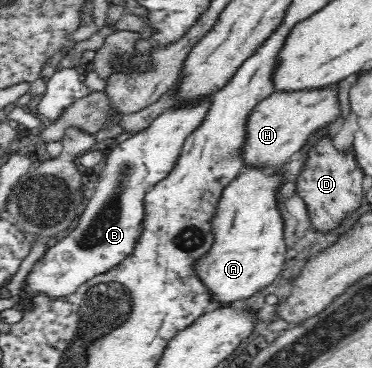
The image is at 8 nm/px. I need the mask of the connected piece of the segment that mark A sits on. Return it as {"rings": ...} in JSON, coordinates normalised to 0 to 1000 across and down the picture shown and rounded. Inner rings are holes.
{"rings":[[[664,457],[599,514],[565,598],[573,668],[519,717],[519,742],[543,766],[578,837],[621,834],[637,818],[653,821],[685,807],[691,793],[712,791],[718,777],[734,772],[750,739],[758,739],[772,696],[763,658],[772,633],[758,625],[758,587],[739,546],[739,514],[750,497],[753,484],[739,465]]]}

